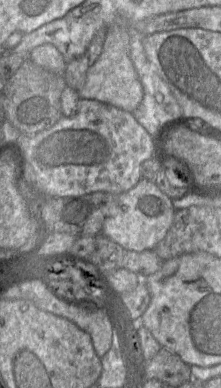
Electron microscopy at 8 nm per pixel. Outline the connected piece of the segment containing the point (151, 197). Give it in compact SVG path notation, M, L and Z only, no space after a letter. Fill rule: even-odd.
M141 178L133 188L117 196L117 205L105 218L101 234L126 251L154 250L170 229L175 211L172 199L154 181Z

